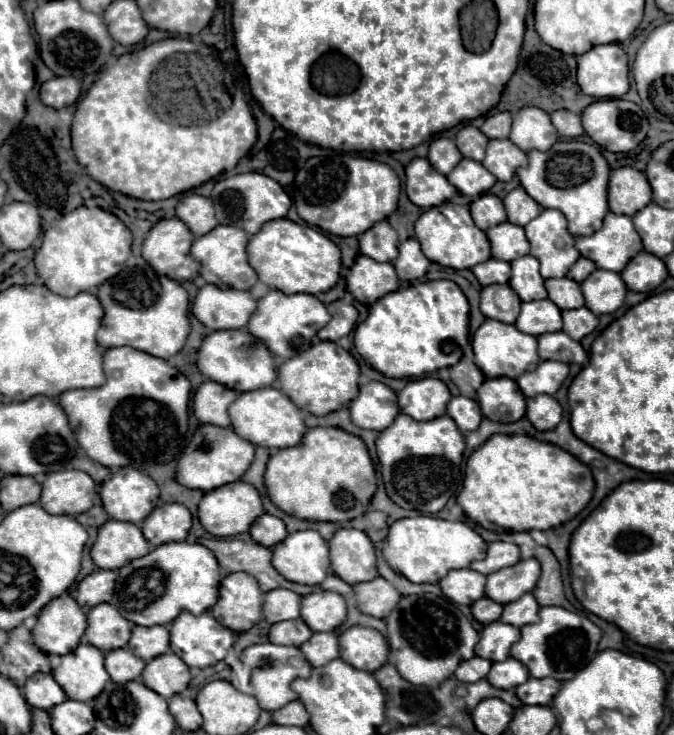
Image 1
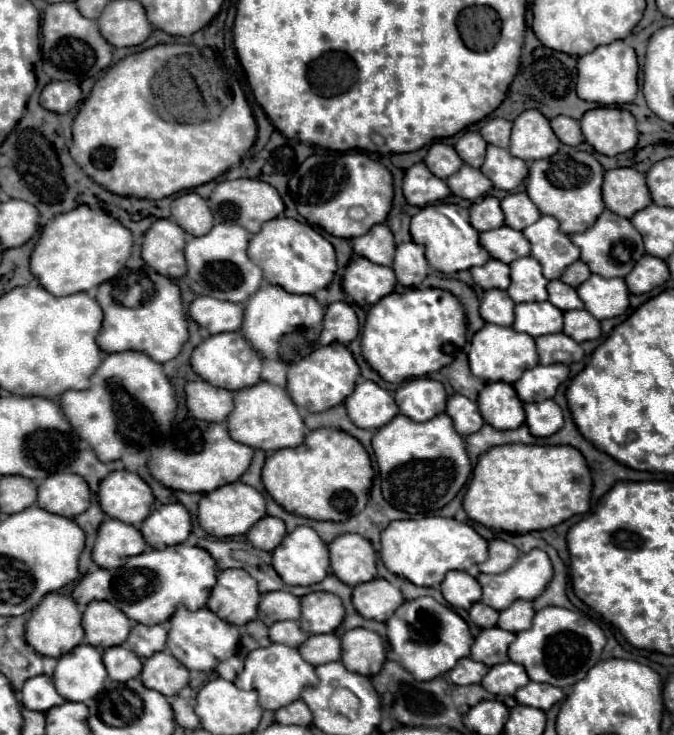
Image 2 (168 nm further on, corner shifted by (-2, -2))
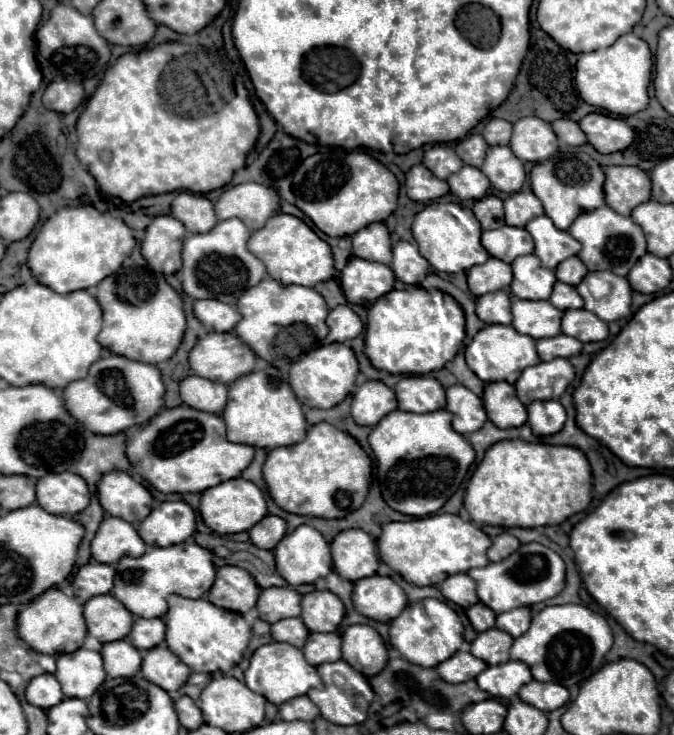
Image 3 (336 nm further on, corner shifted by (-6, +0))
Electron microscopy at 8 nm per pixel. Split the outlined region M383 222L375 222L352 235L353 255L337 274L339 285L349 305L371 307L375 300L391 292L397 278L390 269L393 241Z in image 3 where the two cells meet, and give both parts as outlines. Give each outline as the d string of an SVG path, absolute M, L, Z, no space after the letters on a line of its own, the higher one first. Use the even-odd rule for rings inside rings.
M375 222L352 235L353 255L379 264L391 264L393 241L383 222Z
M354 255L338 272L337 278L347 303L367 308L379 297L391 292L397 280L390 265L363 260Z

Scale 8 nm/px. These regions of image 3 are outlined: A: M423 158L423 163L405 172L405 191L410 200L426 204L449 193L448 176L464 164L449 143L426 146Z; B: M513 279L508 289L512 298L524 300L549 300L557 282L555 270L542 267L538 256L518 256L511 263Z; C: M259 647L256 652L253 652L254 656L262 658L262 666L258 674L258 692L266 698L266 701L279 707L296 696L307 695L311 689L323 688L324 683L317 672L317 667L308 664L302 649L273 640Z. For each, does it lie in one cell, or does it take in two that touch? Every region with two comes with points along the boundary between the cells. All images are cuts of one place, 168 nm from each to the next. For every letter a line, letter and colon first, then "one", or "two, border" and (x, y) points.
A: two, border (423, 162), (438, 178), (446, 181)
B: one
C: one

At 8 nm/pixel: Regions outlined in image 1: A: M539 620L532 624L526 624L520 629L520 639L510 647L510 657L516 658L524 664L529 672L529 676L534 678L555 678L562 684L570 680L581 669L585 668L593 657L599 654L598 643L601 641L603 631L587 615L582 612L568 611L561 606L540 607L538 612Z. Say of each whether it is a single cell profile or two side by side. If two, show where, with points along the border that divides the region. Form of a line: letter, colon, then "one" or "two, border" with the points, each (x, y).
A: one

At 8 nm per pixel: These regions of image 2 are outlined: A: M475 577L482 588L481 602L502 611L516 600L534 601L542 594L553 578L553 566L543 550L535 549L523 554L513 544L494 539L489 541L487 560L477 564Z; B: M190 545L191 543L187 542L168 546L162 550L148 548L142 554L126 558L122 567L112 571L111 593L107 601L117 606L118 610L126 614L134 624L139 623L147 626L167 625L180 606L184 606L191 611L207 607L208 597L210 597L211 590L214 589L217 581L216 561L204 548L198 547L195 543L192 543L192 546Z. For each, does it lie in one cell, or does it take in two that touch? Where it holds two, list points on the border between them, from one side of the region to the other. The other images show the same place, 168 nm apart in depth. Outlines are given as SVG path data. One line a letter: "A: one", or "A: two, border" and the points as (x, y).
A: two, border (521, 553), (504, 571), (492, 574), (476, 572)
B: one

